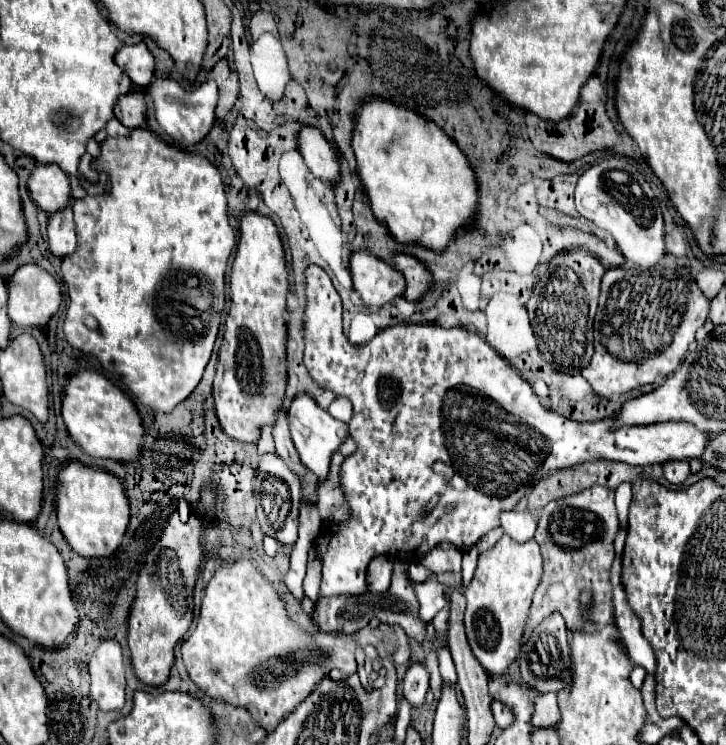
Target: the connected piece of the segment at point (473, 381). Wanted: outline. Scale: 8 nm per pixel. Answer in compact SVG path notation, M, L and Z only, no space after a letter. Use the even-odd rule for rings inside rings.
M311 265L307 269L305 275L305 291L307 291L307 309L305 309L305 317L303 317L303 331L305 331L305 367L309 371L309 375L323 385L325 389L333 391L337 397L347 397L353 403L353 417L349 421L349 433L351 437L357 441L357 449L355 453L351 453L341 469L341 483L343 483L343 491L345 491L345 499L353 509L353 515L349 521L345 523L327 523L317 539L317 549L321 551L321 563L323 563L323 577L321 577L321 593L323 595L363 595L367 591L367 567L371 563L373 557L377 555L387 555L393 559L403 559L403 561L413 561L415 563L427 555L427 551L431 551L435 545L439 545L441 541L449 541L451 545L455 545L457 549L465 549L465 547L473 547L487 531L499 527L499 513L503 509L513 509L519 499L523 495L527 495L527 491L535 485L535 481L539 481L539 477L547 475L553 469L571 469L575 465L583 465L589 463L593 459L611 459L611 461L623 461L629 465L653 465L653 463L665 463L669 459L693 459L693 457L701 457L701 453L705 451L707 445L707 435L701 433L699 429L695 429L689 423L651 423L645 427L623 427L623 429L611 429L611 417L607 419L599 419L599 421L573 421L567 419L559 413L555 413L553 409L547 409L541 405L539 397L533 393L533 389L529 387L529 383L511 369L511 365L497 353L493 351L487 341L477 335L471 333L463 327L451 327L451 329L443 329L439 325L395 325L395 327L387 327L381 329L381 333L377 333L369 343L355 347L347 341L347 337L343 335L341 329L341 297L335 291L329 275L317 267ZM441 459L443 463L453 467L453 479L443 479L441 475L435 475L431 465ZM439 495L439 503L435 505L435 509L427 515L421 517L421 511L425 507L425 503L433 497Z

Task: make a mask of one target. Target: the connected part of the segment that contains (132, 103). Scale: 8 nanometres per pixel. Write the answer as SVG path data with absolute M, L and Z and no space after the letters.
M131 91L131 93L123 95L123 97L117 101L115 117L117 117L127 129L143 127L145 121L147 121L145 93L143 93L143 91Z

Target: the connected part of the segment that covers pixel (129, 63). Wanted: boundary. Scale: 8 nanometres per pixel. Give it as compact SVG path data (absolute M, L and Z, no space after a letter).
M145 43L125 45L115 55L115 63L131 77L137 89L147 89L147 85L155 75L155 61L151 51L145 47Z

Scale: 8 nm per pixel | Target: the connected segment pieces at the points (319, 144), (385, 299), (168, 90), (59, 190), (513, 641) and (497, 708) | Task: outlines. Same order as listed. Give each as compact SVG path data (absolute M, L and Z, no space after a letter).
M303 127L299 133L299 153L303 155L309 171L325 181L337 183L339 179L339 159L333 145L315 127Z
M355 251L351 255L353 289L367 307L383 307L405 293L405 277L393 263L371 251Z
M155 77L153 85L147 89L147 95L155 103L155 113L161 129L179 145L195 145L203 141L213 123L215 123L215 107L217 107L217 85L213 79L207 79L197 89L185 89L177 81L171 81L167 77Z
M37 165L29 179L29 193L45 213L57 213L73 201L69 177L57 165Z
M503 535L491 549L479 555L475 575L465 589L465 633L475 657L485 667L485 671L505 673L511 661L517 659L539 577L541 553L535 539L527 543L517 543L511 537Z
M493 701L491 703L491 713L495 717L495 723L499 729L507 729L507 725L513 723L513 713L507 705L503 705L501 701Z

